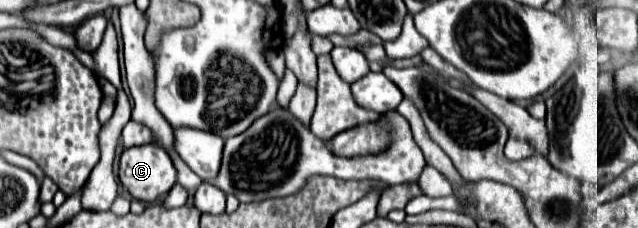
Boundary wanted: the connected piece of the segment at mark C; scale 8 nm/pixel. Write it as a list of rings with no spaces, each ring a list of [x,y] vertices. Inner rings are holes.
[[[156,144],[126,148],[120,158],[118,178],[142,202],[154,202],[176,184],[176,168],[168,152]]]

